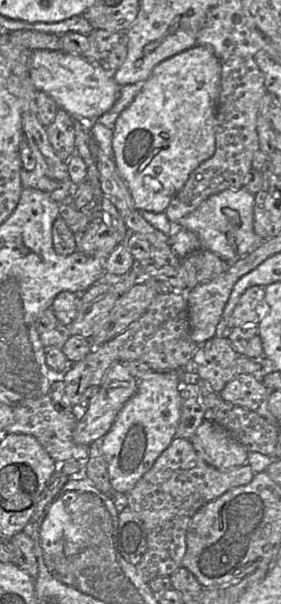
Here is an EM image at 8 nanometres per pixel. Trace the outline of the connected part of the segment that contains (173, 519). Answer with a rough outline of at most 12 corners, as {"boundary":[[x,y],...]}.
{"boundary":[[175,437],[126,494],[146,529],[145,582],[181,567],[193,515],[251,482]]}

